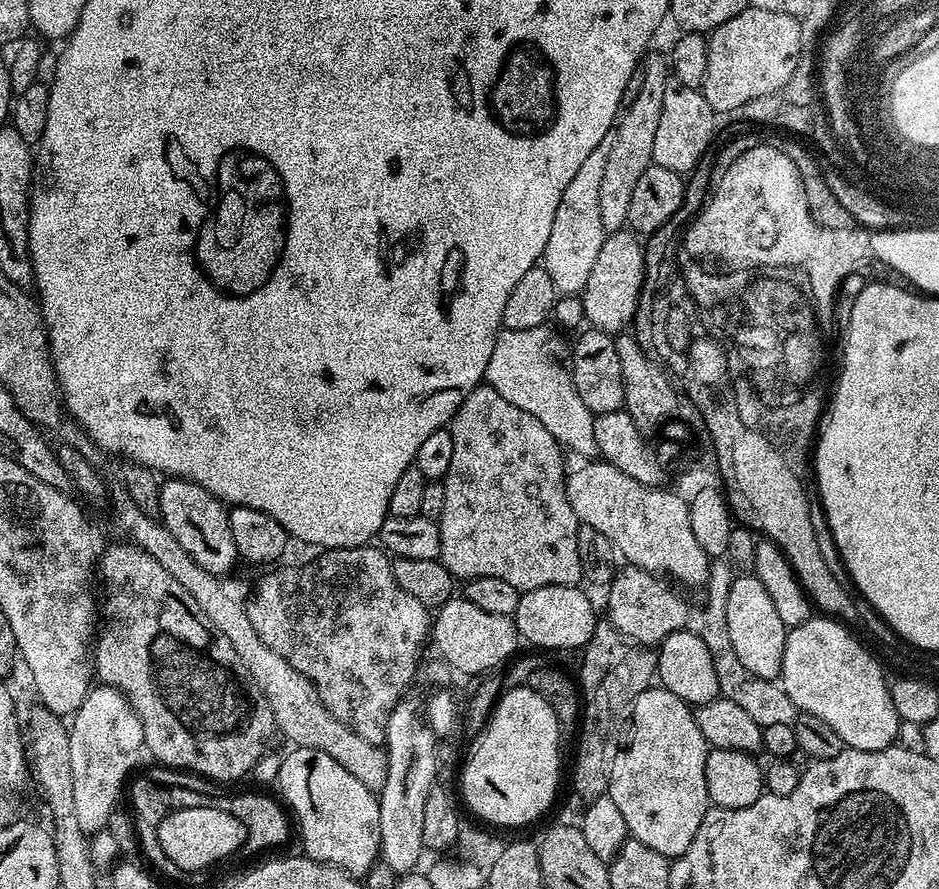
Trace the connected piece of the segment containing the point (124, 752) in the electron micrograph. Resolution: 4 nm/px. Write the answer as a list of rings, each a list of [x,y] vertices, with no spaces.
[[[107,686],[93,687],[83,700],[82,706],[73,713],[70,720],[68,737],[70,738],[70,762],[73,767],[74,811],[77,812],[78,826],[87,836],[94,836],[107,827],[110,814],[117,809],[117,800],[122,786],[144,752],[144,731],[141,720],[133,710],[132,704],[118,688]]]

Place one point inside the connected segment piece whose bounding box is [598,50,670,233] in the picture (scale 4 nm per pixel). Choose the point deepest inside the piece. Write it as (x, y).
(631, 155)

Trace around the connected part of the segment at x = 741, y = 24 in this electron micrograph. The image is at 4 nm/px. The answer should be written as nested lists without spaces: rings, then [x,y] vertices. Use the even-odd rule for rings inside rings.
[[[749,6],[742,14],[734,14],[730,22],[722,22],[707,37],[706,78],[703,93],[706,102],[717,114],[734,114],[738,106],[746,106],[751,100],[779,93],[790,82],[797,51],[805,40],[806,32],[788,10],[762,10]],[[774,55],[774,64],[770,56]]]

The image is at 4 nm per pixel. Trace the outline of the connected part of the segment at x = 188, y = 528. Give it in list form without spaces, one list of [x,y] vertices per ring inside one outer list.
[[[168,478],[161,483],[159,519],[166,526],[166,530],[170,530],[174,538],[178,538],[182,550],[186,550],[186,554],[190,554],[190,558],[194,558],[194,562],[198,562],[202,570],[208,570],[210,574],[223,578],[238,564],[228,513],[229,509],[224,501],[194,482]]]

